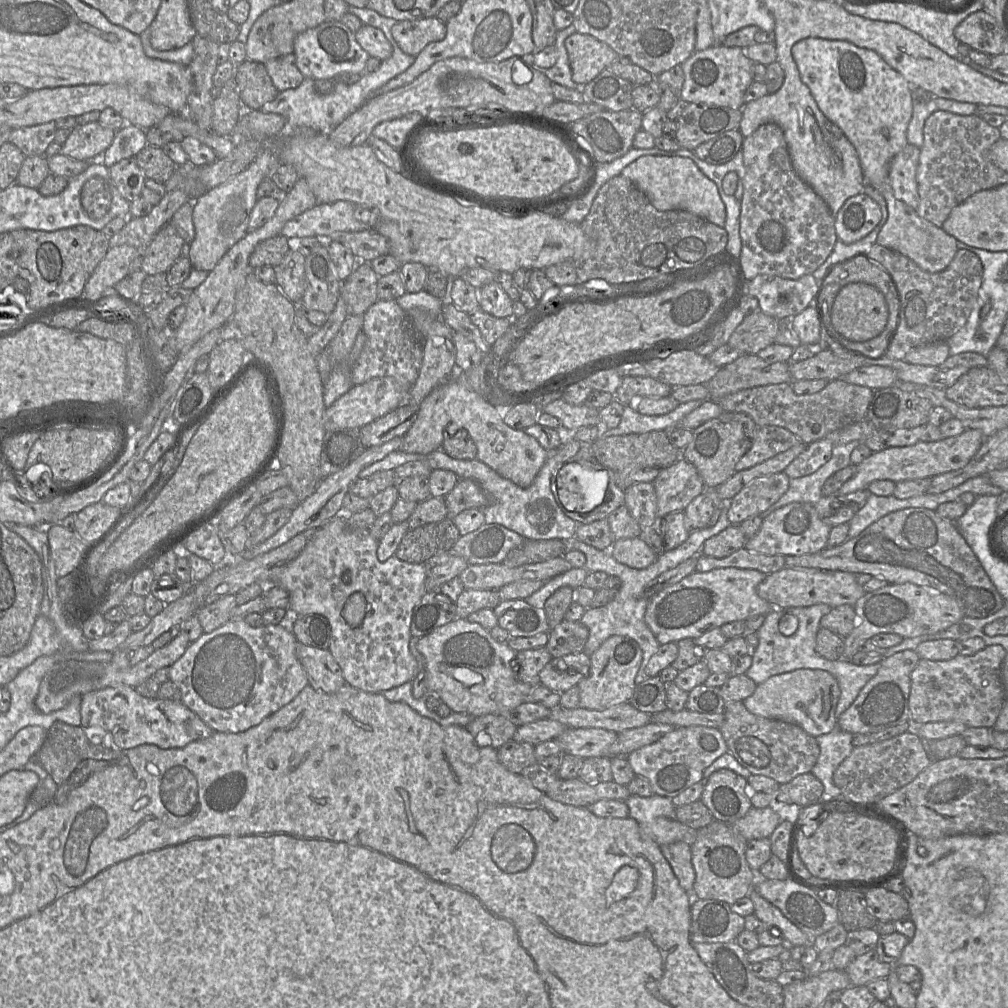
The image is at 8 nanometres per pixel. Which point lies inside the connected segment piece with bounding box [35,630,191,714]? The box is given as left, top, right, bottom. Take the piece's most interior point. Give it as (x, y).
(78, 673)

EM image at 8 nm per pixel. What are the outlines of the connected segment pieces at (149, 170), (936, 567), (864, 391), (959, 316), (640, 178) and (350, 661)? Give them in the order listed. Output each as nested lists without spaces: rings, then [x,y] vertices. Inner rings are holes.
[[[147,144],[135,157],[146,178],[158,182],[167,182],[177,168],[161,147]]]
[[[907,508],[891,512],[859,535],[835,547],[801,556],[765,555],[742,548],[725,558],[698,555],[696,571],[708,572],[718,568],[753,569],[764,574],[783,569],[821,569],[867,574],[892,584],[912,583],[938,591],[954,599],[964,617],[984,618],[1005,606],[989,576],[955,522],[927,508]]]
[[[839,378],[831,380],[819,392],[814,394],[798,395],[794,392],[790,383],[769,384],[753,388],[743,389],[727,395],[716,401],[724,411],[743,412],[749,415],[757,427],[779,426],[792,432],[804,444],[826,438],[830,433],[839,430],[851,423],[866,419],[869,403],[873,396],[873,390],[866,386],[855,385]]]
[[[877,243],[865,255],[889,274],[900,300],[898,325],[885,357],[904,360],[913,348],[947,340],[965,325],[983,281],[983,264],[975,253],[959,249],[949,266],[937,273],[923,270],[908,257]]]
[[[641,156],[626,166],[621,174],[633,182],[657,210],[685,210],[724,227],[726,206],[718,187],[691,159],[682,156]]]
[[[340,515],[329,522],[324,524],[323,526],[319,527],[313,536],[313,538],[307,543],[305,548],[301,551],[301,553],[291,561],[287,567],[281,572],[277,579],[277,583],[270,583],[270,584],[278,584],[283,589],[285,589],[289,594],[289,607],[288,612],[291,615],[308,615],[308,614],[319,614],[326,617],[331,626],[331,637],[330,637],[330,644],[328,650],[340,666],[343,677],[348,685],[352,687],[358,688],[363,691],[367,692],[376,692],[380,693],[385,690],[389,690],[391,688],[400,686],[406,682],[411,682],[420,672],[420,665],[417,662],[416,658],[410,651],[410,640],[411,640],[411,633],[410,633],[410,622],[411,616],[414,607],[416,604],[421,600],[421,598],[426,594],[425,589],[425,578],[429,569],[433,566],[428,565],[427,563],[408,563],[405,561],[400,560],[395,555],[388,558],[384,562],[381,562],[377,558],[377,548],[379,545],[379,540],[373,538],[367,528],[351,528],[347,515]],[[360,592],[364,595],[367,601],[367,613],[362,624],[359,627],[351,627],[343,618],[342,611],[344,605],[348,598],[356,593]]]

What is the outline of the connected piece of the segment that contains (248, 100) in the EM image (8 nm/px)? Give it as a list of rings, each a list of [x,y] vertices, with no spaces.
[[[248,59],[237,64],[234,81],[245,109],[259,110],[265,103],[273,101],[279,93],[265,64]]]

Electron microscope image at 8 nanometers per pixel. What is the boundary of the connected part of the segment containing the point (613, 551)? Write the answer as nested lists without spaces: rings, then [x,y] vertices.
[[[643,537],[615,540],[609,552],[619,563],[634,569],[645,569],[657,559]]]

